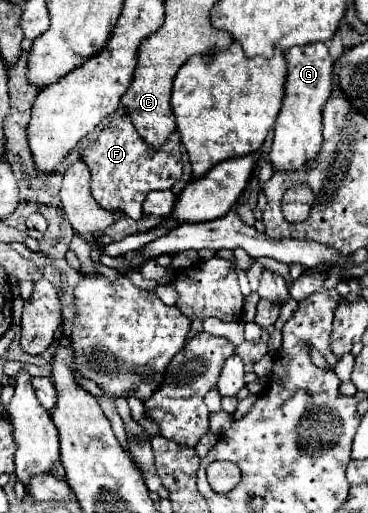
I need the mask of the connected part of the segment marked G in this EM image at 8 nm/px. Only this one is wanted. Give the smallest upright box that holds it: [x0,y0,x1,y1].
[270,42,334,170]

